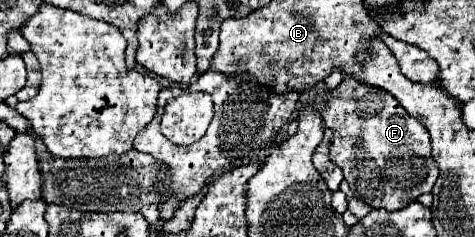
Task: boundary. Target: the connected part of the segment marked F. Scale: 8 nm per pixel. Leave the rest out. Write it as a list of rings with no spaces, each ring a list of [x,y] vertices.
[[[345,74],[343,82],[335,90],[331,90],[331,98],[327,102],[327,108],[323,110],[323,126],[335,132],[333,144],[329,148],[329,158],[343,170],[343,176],[349,182],[355,198],[363,200],[373,208],[385,208],[391,212],[405,208],[407,204],[415,202],[421,194],[431,192],[439,170],[431,156],[429,132],[417,118],[411,118],[407,114],[407,110],[397,102],[393,94],[377,86],[361,84],[355,74]]]

